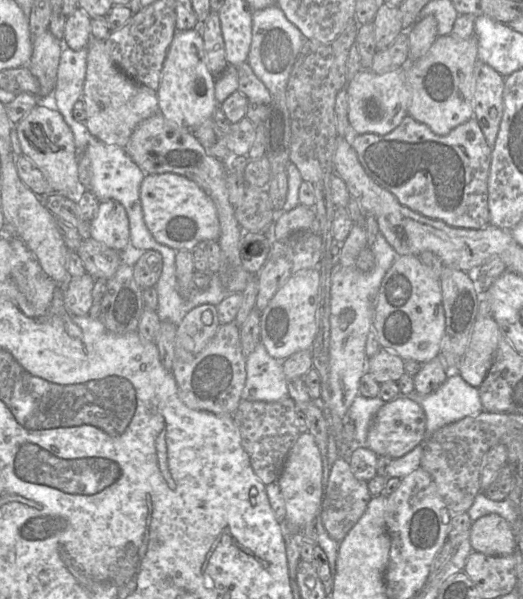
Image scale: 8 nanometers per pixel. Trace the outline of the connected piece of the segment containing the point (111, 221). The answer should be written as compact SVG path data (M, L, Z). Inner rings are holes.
M114 199L99 201L95 217L89 222L90 238L121 252L130 242L125 208Z

